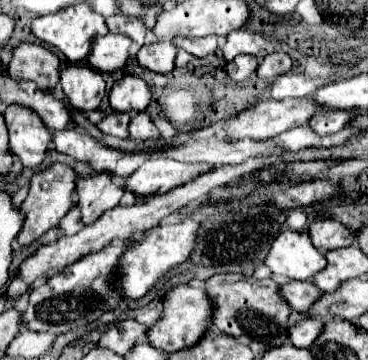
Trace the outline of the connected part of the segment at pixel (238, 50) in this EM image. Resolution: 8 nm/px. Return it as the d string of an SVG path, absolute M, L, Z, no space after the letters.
M239 28L227 36L227 42L221 50L223 50L223 60L231 62L237 54L251 54L257 58L265 58L267 54L271 54L275 50L275 46L271 42L267 42L265 36Z

